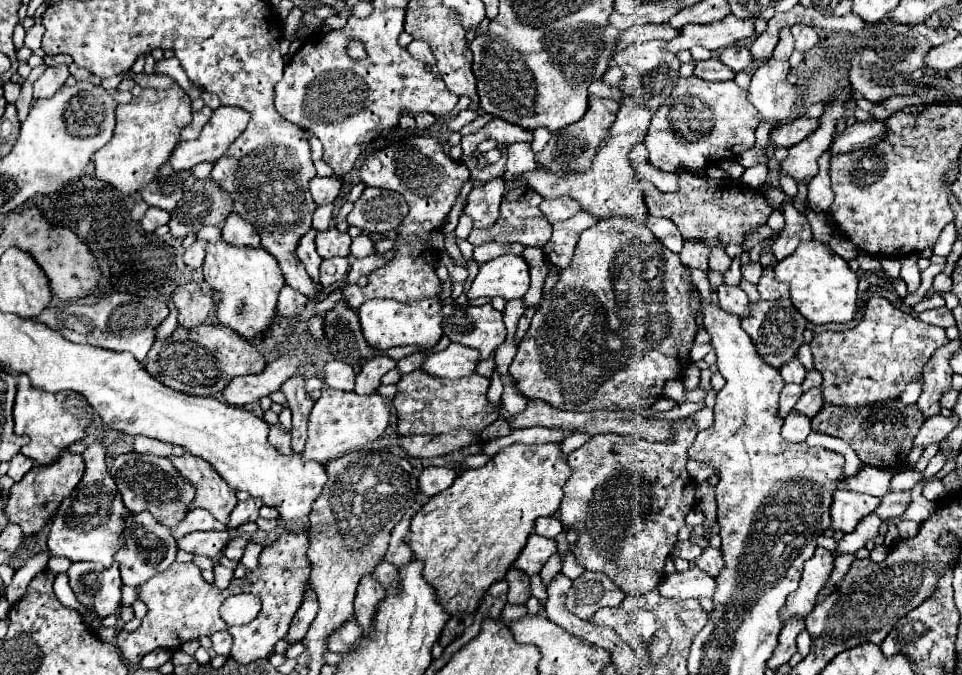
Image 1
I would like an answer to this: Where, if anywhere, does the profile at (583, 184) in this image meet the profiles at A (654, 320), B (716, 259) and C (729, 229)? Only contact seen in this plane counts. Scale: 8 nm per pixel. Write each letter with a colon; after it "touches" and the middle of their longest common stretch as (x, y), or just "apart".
A: touches (621, 216)
B: apart
C: touches (644, 199)

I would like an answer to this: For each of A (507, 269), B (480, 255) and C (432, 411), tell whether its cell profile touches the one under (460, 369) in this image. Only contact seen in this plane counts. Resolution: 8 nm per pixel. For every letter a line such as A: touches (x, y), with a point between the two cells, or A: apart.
A: apart
B: apart
C: touches (443, 377)

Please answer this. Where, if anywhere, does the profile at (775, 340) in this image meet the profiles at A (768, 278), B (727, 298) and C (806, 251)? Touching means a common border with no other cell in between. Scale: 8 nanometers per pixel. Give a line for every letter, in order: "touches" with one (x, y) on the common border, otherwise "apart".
A: touches (774, 299)
B: touches (748, 310)
C: touches (797, 309)

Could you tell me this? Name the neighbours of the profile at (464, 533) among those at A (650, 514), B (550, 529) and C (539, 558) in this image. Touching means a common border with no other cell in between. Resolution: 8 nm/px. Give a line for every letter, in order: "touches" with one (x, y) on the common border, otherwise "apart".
A: touches (564, 484)
B: touches (539, 517)
C: touches (522, 548)

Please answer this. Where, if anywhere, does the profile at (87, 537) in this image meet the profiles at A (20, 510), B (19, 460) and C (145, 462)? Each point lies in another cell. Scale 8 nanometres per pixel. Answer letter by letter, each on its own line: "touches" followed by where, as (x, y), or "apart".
A: touches (74, 488)
B: apart
C: touches (118, 490)

